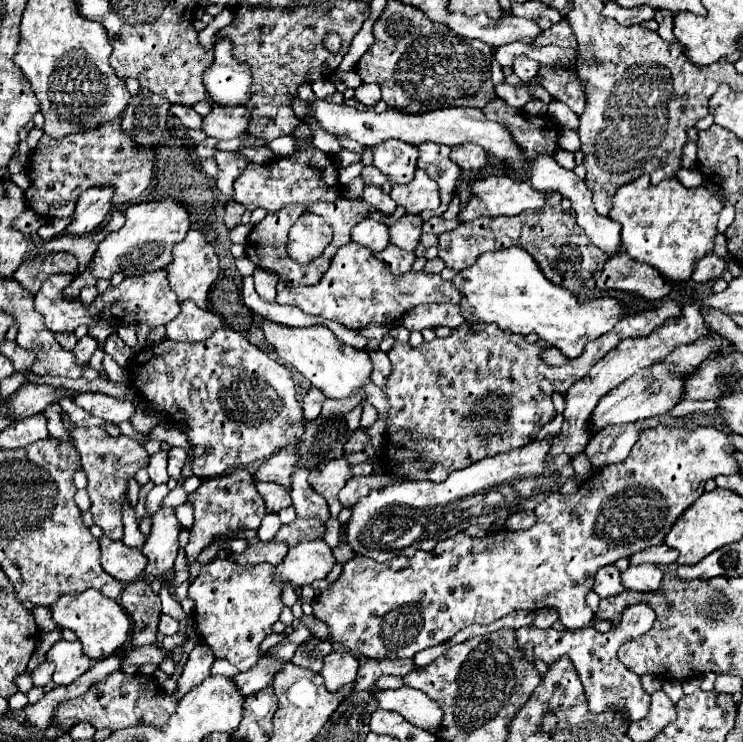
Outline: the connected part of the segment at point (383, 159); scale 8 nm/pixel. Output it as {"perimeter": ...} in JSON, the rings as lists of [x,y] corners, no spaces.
{"perimeter":[[[388,140],[380,146],[374,146],[374,166],[388,174],[390,182],[408,184],[414,178],[418,160],[418,148],[408,146],[404,142]]]}

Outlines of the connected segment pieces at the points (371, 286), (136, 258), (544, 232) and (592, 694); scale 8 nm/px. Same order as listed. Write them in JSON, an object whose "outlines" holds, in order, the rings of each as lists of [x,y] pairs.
{"outlines":[[[[360,244],[342,246],[330,262],[328,272],[320,278],[316,286],[296,286],[284,288],[276,296],[278,304],[298,306],[304,314],[322,316],[334,320],[350,330],[360,330],[368,322],[386,324],[402,318],[408,310],[424,302],[460,302],[460,294],[452,282],[442,280],[438,274],[426,272],[404,272],[392,276],[392,272],[374,258],[374,254]]],[[[162,198],[162,200],[150,200],[150,202],[140,202],[140,204],[130,204],[126,208],[126,224],[118,230],[118,232],[112,232],[96,250],[94,254],[94,266],[92,268],[86,268],[82,276],[76,276],[74,282],[64,288],[64,294],[68,298],[78,298],[80,294],[80,288],[84,286],[94,286],[98,278],[106,278],[110,280],[112,274],[116,272],[124,272],[126,276],[138,276],[138,274],[144,274],[144,272],[150,272],[150,270],[162,270],[168,266],[168,262],[172,262],[172,246],[176,242],[180,242],[190,230],[190,214],[188,210],[184,208],[182,202],[178,200],[172,200],[172,198]]],[[[548,194],[548,206],[540,210],[528,210],[512,218],[502,216],[464,222],[458,228],[438,236],[438,258],[442,258],[448,268],[454,268],[458,272],[466,266],[472,266],[472,262],[476,262],[476,258],[484,252],[518,246],[532,254],[538,268],[552,284],[562,286],[572,294],[580,296],[584,294],[584,278],[592,278],[596,270],[602,270],[604,260],[608,260],[608,256],[588,242],[584,230],[580,230],[580,226],[576,224],[576,212],[562,210],[560,200],[560,194]]],[[[634,604],[634,606],[626,608],[622,622],[606,634],[600,634],[592,626],[586,626],[580,630],[562,630],[562,632],[558,632],[554,628],[540,630],[534,626],[524,626],[524,628],[516,630],[516,638],[518,638],[520,648],[526,642],[530,642],[534,646],[534,656],[542,658],[546,664],[552,664],[560,656],[568,656],[574,662],[576,672],[584,684],[584,690],[588,696],[588,706],[592,712],[598,714],[598,712],[604,712],[608,706],[614,706],[614,708],[622,710],[626,716],[630,716],[630,720],[640,720],[648,714],[650,696],[642,690],[640,678],[634,672],[630,672],[624,664],[618,662],[616,650],[620,648],[622,642],[648,632],[652,628],[654,620],[656,620],[656,614],[650,606]]]]}

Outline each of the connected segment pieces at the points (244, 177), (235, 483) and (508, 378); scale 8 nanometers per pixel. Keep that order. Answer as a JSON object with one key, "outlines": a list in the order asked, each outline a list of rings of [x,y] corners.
{"outlines":[[[[306,126],[296,128],[296,140],[300,150],[292,156],[286,158],[276,158],[268,164],[248,164],[244,172],[236,178],[234,182],[234,200],[246,210],[254,208],[266,208],[266,210],[280,210],[290,202],[300,202],[300,204],[310,204],[318,200],[334,202],[340,198],[340,184],[338,184],[338,168],[334,158],[328,158],[322,150],[308,146],[306,142],[312,142],[312,134]]],[[[246,468],[230,470],[226,476],[210,478],[200,484],[200,488],[188,496],[194,504],[194,524],[190,528],[190,544],[188,554],[202,552],[214,534],[232,534],[246,528],[260,528],[262,518],[268,514],[262,496],[252,484],[252,474]]],[[[666,298],[660,306],[636,314],[628,314],[622,318],[608,334],[588,342],[584,354],[570,360],[564,366],[548,366],[540,354],[548,348],[544,342],[526,342],[520,334],[508,334],[508,330],[500,330],[496,324],[484,322],[462,322],[448,338],[434,338],[432,342],[422,342],[416,348],[410,344],[394,342],[388,350],[388,358],[392,360],[392,372],[388,378],[388,386],[384,386],[384,394],[390,400],[390,410],[386,418],[386,432],[382,452],[378,454],[378,462],[388,470],[388,474],[406,478],[406,480],[442,480],[454,470],[462,470],[472,462],[478,462],[486,456],[496,456],[508,452],[512,448],[522,448],[536,438],[540,428],[554,420],[556,408],[552,402],[552,394],[560,392],[562,396],[568,388],[584,378],[588,370],[604,358],[610,350],[614,350],[626,338],[642,338],[652,330],[664,326],[664,322],[678,318],[682,304]]]]}

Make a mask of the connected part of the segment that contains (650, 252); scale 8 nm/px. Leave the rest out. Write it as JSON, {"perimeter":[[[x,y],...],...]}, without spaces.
{"perimeter":[[[638,178],[616,192],[608,216],[622,226],[622,248],[630,258],[654,266],[670,282],[688,282],[696,262],[714,248],[722,208],[724,202],[706,186],[686,188],[676,178],[660,184]]]}

